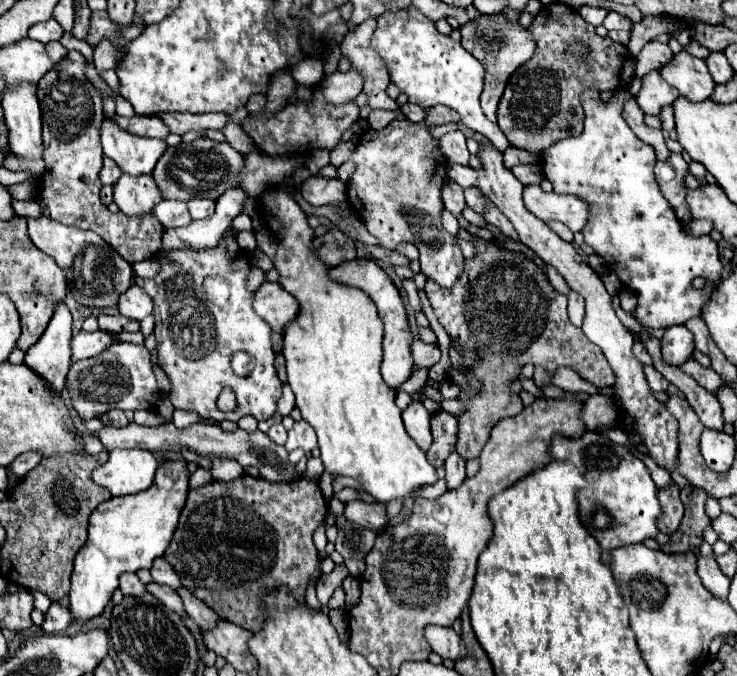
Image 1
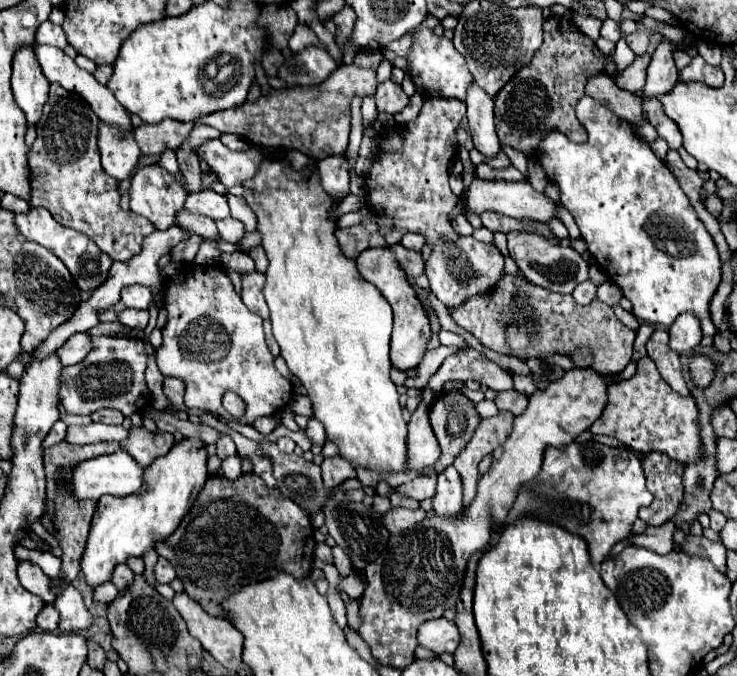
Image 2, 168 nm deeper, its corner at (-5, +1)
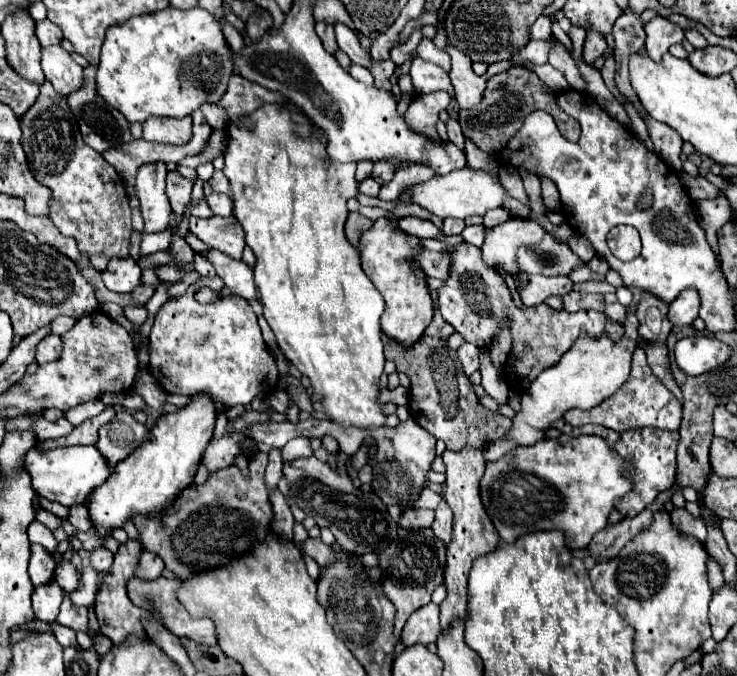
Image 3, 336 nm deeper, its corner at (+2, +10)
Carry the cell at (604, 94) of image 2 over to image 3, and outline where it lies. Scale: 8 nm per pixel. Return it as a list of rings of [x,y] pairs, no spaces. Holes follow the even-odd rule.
[[[556,42],[556,44],[550,48],[548,64],[552,64],[556,70],[560,70],[560,72],[566,76],[566,80],[568,80],[568,84],[570,84],[572,88],[576,88],[576,90],[580,90],[580,92],[586,90],[586,82],[582,80],[582,76],[580,76],[578,68],[576,68],[572,56],[568,54],[568,50],[566,50],[560,42]]]

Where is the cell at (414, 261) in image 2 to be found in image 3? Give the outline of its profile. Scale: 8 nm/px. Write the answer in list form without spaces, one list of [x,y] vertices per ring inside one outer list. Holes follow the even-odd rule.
[[[422,250],[420,256],[418,256],[418,264],[422,266],[422,270],[426,272],[426,276],[432,276],[432,278],[448,278],[450,274],[450,266],[452,266],[452,260],[440,252],[430,252],[430,250]]]

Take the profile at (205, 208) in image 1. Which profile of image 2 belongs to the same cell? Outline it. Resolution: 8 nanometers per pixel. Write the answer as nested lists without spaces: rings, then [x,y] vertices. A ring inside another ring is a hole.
[[[199,191],[191,193],[185,201],[185,209],[191,213],[201,213],[211,219],[225,219],[229,217],[229,205],[225,195],[219,195],[215,191]]]

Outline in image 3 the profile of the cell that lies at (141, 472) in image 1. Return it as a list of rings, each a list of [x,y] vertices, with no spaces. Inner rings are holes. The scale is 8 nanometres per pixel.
[[[32,446],[24,456],[24,470],[30,474],[32,488],[38,496],[50,502],[60,502],[62,506],[84,502],[84,498],[110,476],[110,468],[106,466],[104,458],[100,458],[100,452],[94,446],[68,446],[54,450]]]

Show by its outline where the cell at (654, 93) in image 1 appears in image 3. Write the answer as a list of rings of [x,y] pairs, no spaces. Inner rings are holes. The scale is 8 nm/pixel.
[[[654,16],[648,24],[646,24],[646,52],[654,62],[660,62],[664,52],[668,52],[668,48],[676,42],[684,40],[684,30],[678,24],[672,24],[668,18],[662,16]]]

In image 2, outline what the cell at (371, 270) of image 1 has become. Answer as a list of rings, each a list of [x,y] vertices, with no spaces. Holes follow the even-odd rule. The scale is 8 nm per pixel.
[[[369,247],[367,251],[363,251],[359,255],[359,259],[355,263],[357,263],[361,277],[365,281],[373,283],[381,291],[381,295],[389,301],[389,305],[393,307],[393,317],[395,317],[393,335],[391,335],[391,363],[393,363],[393,367],[399,371],[415,369],[423,359],[423,353],[425,353],[429,337],[431,337],[431,329],[429,329],[429,319],[413,291],[413,287],[405,279],[401,267],[395,263],[395,257],[391,255],[389,247],[385,247],[385,249]]]

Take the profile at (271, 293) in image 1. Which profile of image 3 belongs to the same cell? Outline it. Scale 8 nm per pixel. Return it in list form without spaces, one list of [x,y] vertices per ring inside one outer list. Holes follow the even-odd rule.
[[[206,250],[202,256],[214,266],[216,274],[224,280],[224,284],[230,288],[232,294],[238,294],[246,300],[256,298],[256,286],[252,278],[252,268],[244,262],[236,262],[234,258],[228,258],[220,250]]]

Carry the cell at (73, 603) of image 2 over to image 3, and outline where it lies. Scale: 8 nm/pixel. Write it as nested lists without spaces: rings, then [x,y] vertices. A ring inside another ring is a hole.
[[[68,596],[62,602],[62,608],[60,608],[60,614],[58,614],[56,622],[62,624],[62,626],[68,626],[72,630],[88,632],[88,612],[86,612],[86,608],[84,606],[74,606]]]

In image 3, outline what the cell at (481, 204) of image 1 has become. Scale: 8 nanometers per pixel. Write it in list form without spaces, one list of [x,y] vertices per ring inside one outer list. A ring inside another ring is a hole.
[[[494,208],[494,210],[488,210],[488,214],[484,214],[484,226],[494,228],[494,226],[506,222],[508,218],[510,218],[510,214],[504,208]]]

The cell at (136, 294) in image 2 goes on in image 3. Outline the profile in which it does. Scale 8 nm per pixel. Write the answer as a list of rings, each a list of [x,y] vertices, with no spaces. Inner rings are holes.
[[[112,258],[106,272],[102,272],[102,282],[112,292],[132,292],[142,278],[142,270],[134,258]]]

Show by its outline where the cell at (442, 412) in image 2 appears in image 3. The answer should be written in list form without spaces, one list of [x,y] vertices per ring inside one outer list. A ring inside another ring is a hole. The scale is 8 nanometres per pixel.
[[[384,334],[382,342],[386,360],[392,360],[396,370],[410,378],[408,408],[412,418],[432,436],[444,440],[446,450],[460,452],[464,448],[484,448],[508,434],[512,420],[500,412],[490,412],[480,404],[468,376],[462,370],[456,350],[452,350],[444,338],[422,336],[412,346],[402,346]]]

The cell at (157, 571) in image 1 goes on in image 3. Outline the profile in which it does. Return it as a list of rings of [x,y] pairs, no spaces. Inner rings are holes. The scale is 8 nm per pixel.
[[[146,550],[140,556],[140,562],[136,566],[136,578],[140,580],[156,580],[164,570],[164,562],[156,558],[156,554],[148,554]]]

